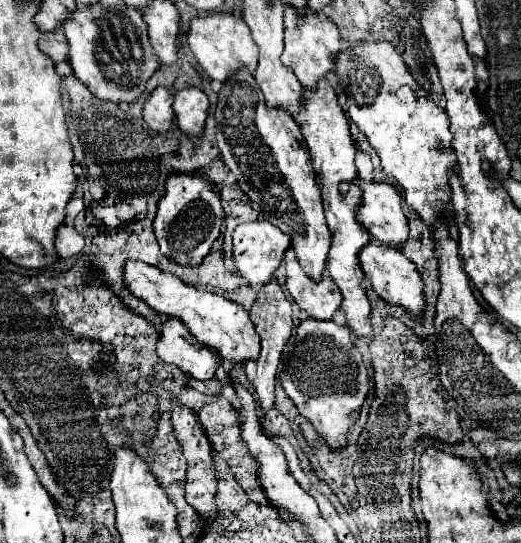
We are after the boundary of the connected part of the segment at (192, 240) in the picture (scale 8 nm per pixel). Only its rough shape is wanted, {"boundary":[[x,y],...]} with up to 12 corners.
{"boundary":[[171,173],[153,229],[167,259],[199,265],[225,209],[201,173]]}

